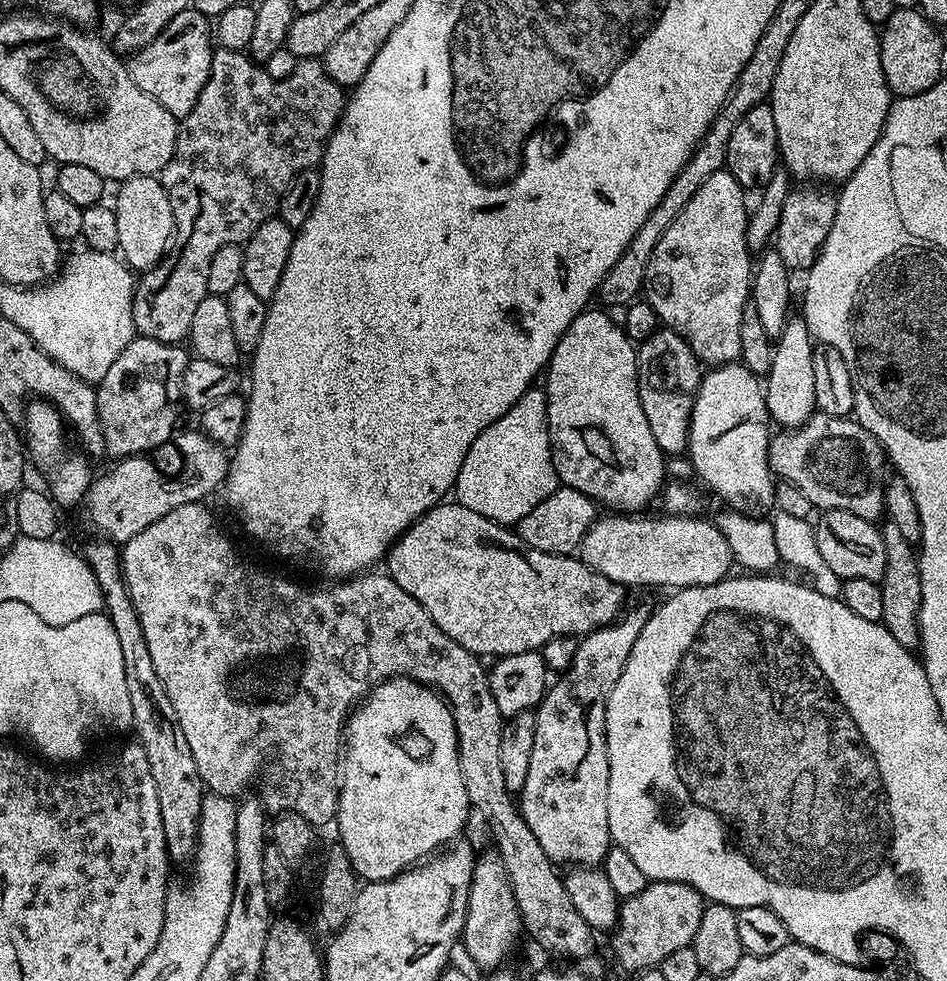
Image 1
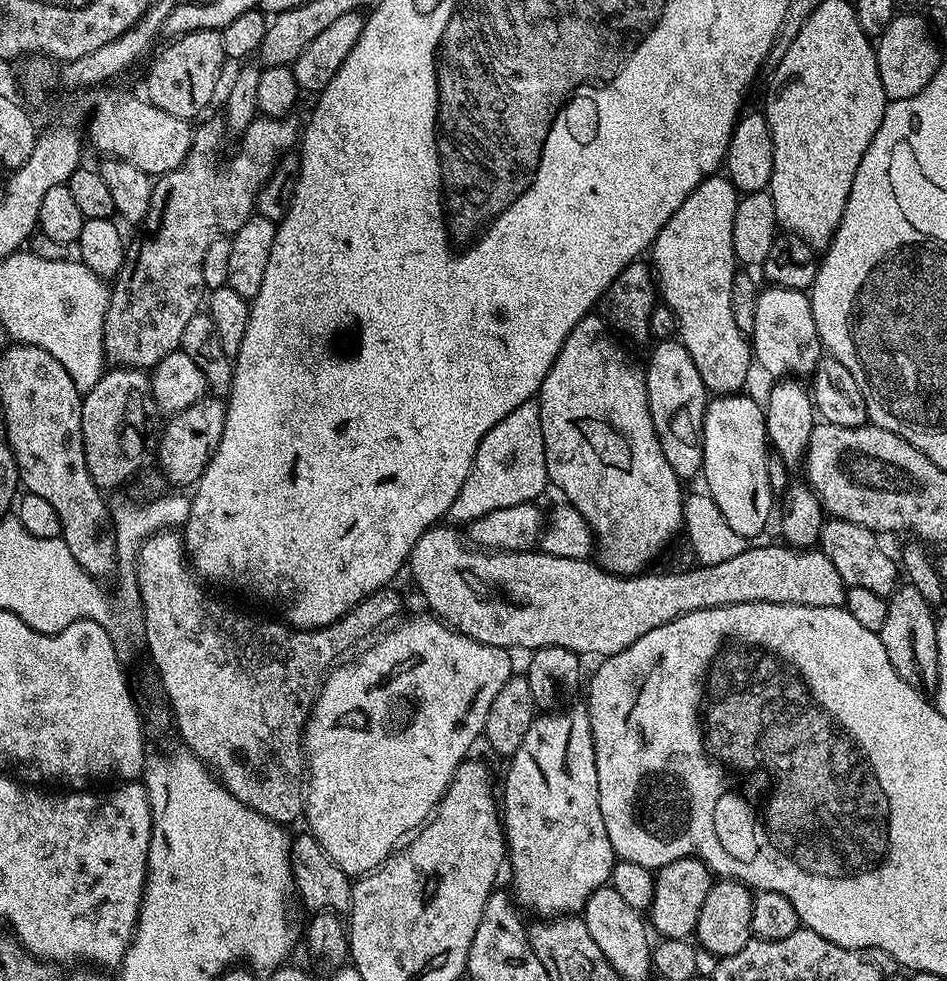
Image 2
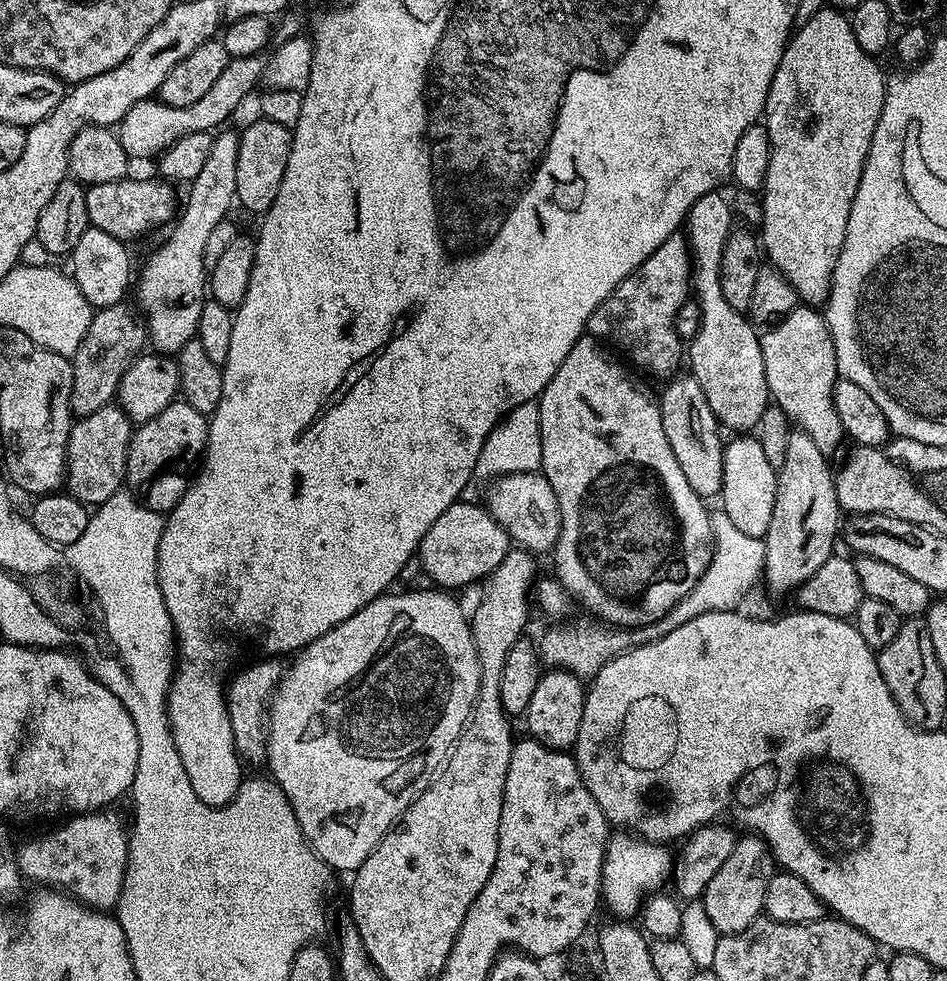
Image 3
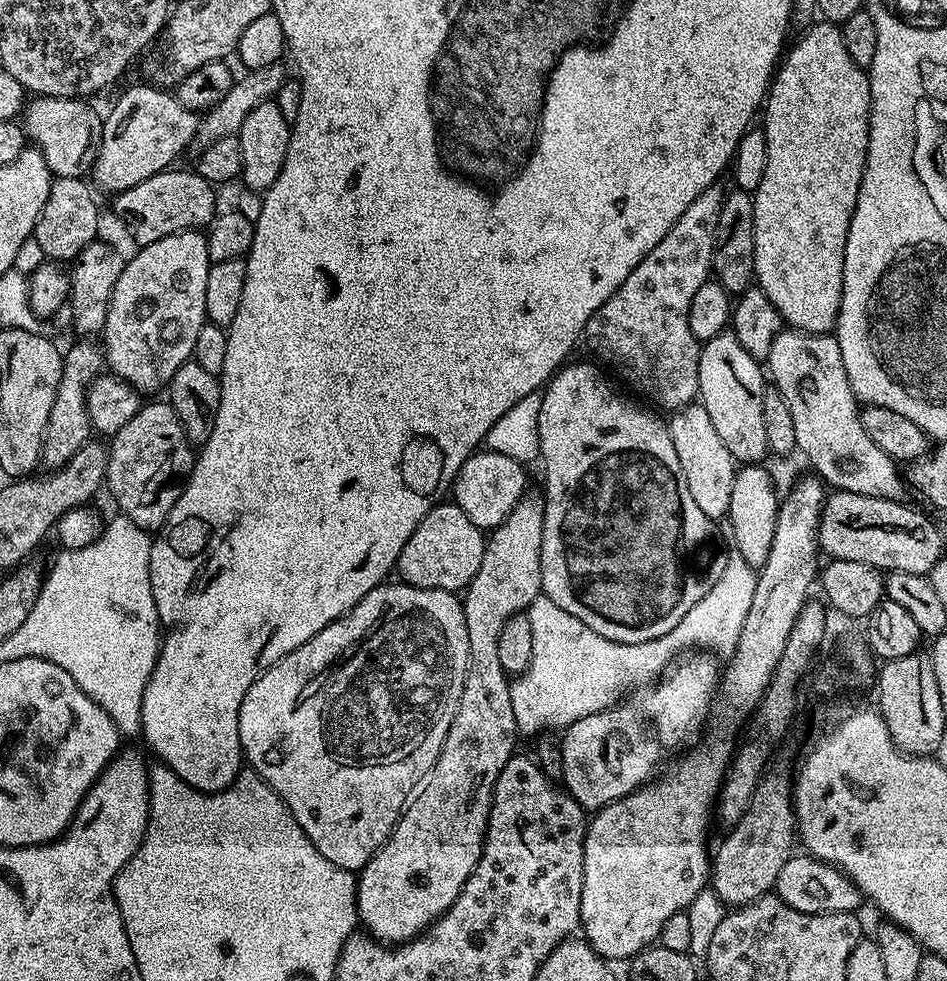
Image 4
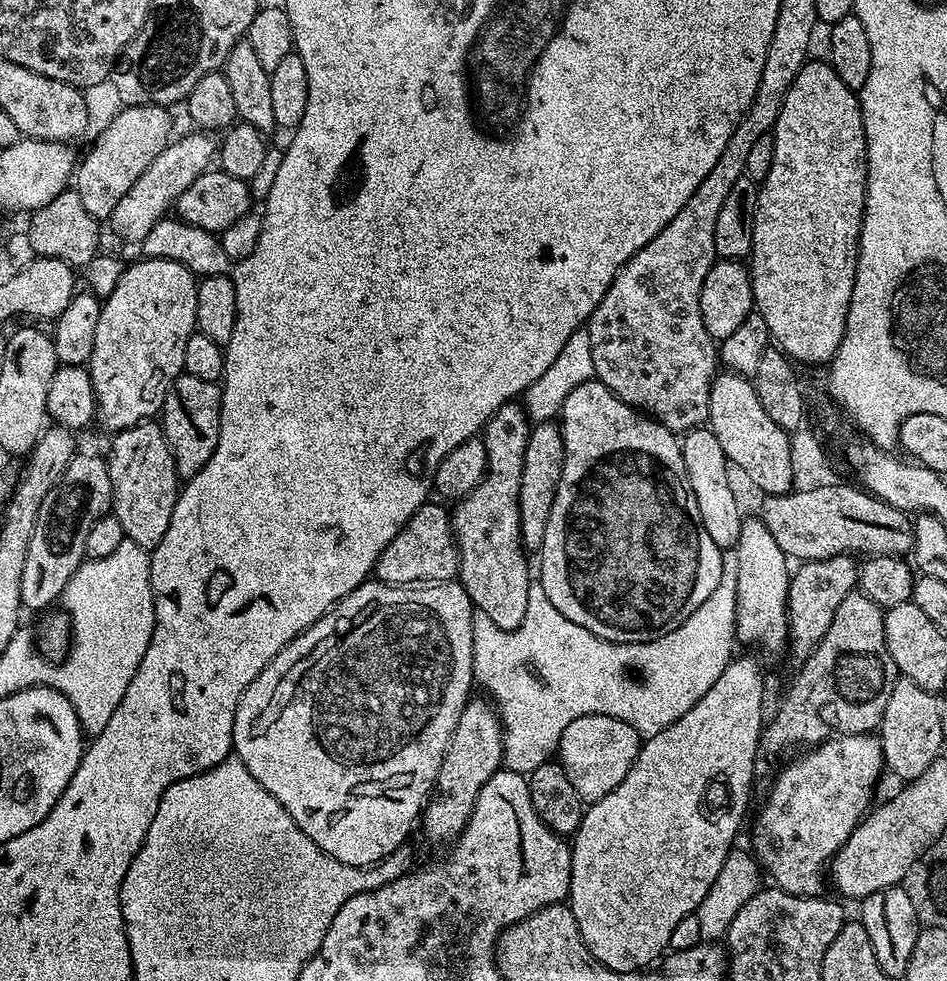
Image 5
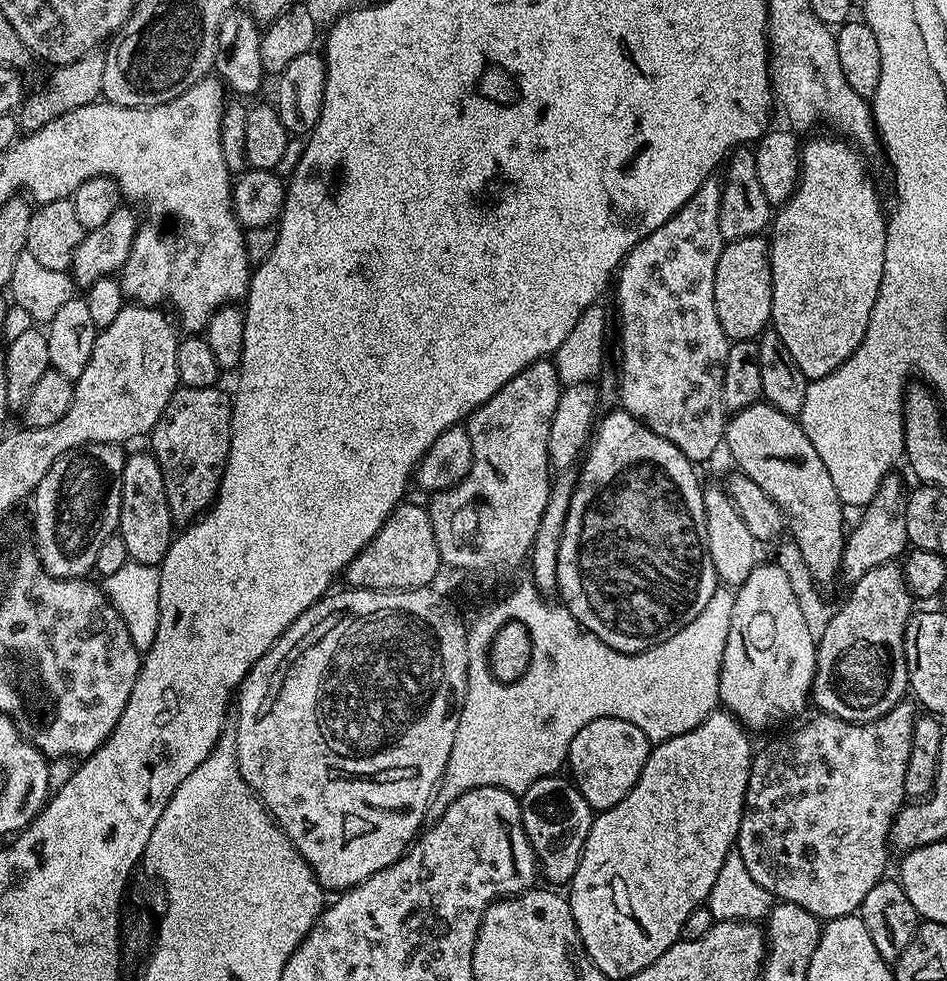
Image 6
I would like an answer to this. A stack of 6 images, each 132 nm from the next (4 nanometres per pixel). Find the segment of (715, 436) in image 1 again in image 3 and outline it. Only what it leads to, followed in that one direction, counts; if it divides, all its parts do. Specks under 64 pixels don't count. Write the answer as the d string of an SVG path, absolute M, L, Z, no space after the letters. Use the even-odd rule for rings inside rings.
M736 434L724 445L722 458L722 486L719 499L724 500L722 510L742 530L742 534L763 538L770 530L770 517L774 514L777 469L770 466L762 446L758 446L755 435Z

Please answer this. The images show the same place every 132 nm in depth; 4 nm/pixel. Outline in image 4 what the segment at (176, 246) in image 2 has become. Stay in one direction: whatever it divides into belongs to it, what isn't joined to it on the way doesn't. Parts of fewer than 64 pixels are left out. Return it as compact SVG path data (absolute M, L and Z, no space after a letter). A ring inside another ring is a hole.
M80 338L69 352L63 353L62 378L58 382L58 394L54 394L54 406L50 406L50 418L46 422L44 445L40 451L40 464L46 466L45 469L55 470L70 462L80 447L89 443L91 436L88 435L93 435L94 429L86 410L86 394L89 386L101 375L106 361L103 347L92 340L95 339Z

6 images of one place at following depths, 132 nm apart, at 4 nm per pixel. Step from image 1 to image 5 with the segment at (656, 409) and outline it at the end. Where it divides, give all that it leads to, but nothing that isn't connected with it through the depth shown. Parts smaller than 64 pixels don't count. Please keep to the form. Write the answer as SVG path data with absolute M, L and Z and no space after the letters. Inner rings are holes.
M707 426L691 428L689 432L683 433L680 449L682 462L686 462L690 478L690 490L694 490L694 502L698 502L698 514L702 514L702 526L706 526L706 534L714 538L721 550L731 549L738 542L745 517L740 513L740 504L736 501L736 492L728 477L728 455L722 446L718 446L718 438L714 438L712 429Z

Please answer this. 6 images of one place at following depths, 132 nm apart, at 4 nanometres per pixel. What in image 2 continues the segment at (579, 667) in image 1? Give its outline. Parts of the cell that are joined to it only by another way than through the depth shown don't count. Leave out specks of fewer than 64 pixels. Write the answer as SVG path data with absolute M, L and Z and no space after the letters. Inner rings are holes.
M576 702L563 710L552 710L547 714L537 715L535 722L526 730L526 738L522 738L522 746L507 761L508 773L504 776L504 792L502 788L502 823L506 833L506 860L512 864L511 895L515 903L525 913L533 912L536 918L553 916L570 916L583 913L586 902L594 890L605 887L611 881L612 867L618 859L615 850L610 846L610 834L606 834L606 822L602 822L602 806L598 806L598 766L594 758L594 738L590 730L590 714L583 703Z

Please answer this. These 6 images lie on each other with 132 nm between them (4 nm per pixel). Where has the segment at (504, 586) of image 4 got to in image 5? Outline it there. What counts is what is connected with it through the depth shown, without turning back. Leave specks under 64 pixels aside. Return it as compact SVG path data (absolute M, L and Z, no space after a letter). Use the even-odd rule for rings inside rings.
M533 423L526 442L526 454L522 458L522 478L518 492L520 537L525 549L538 550L542 546L542 538L546 538L546 522L550 522L550 510L554 506L554 494L558 494L563 465L564 443L559 423ZM487 699L469 701L458 718L458 726L454 726L454 734L436 775L434 795L425 803L422 813L424 836L430 843L447 845L455 841L474 810L478 794L482 794L482 786L490 782L494 773L501 771L503 763L504 730L500 713Z

